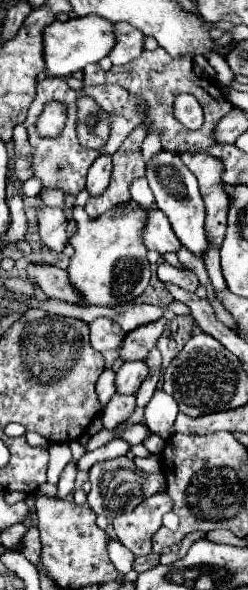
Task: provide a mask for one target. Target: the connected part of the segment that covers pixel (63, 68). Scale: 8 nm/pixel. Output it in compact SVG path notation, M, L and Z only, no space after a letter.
M75 17L69 21L53 21L43 31L43 61L45 71L49 71L51 77L71 77L71 73L81 71L89 63L99 63L115 45L113 35L113 23L97 17Z

